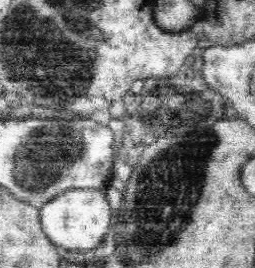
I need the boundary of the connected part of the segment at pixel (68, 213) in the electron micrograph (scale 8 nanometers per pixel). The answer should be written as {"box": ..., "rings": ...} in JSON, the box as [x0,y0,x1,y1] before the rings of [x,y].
{"box":[40,189,115,252],"rings":[[[73,189],[50,200],[40,208],[43,229],[53,244],[65,252],[87,252],[98,248],[105,240],[115,219],[115,212],[103,189]]]}

